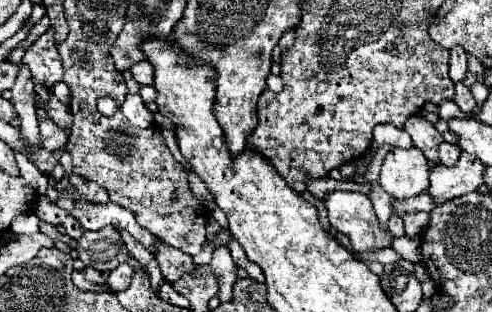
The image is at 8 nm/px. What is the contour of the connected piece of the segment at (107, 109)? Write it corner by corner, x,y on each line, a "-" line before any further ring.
103,97
97,101
98,111
104,116
111,116
119,106
110,97

